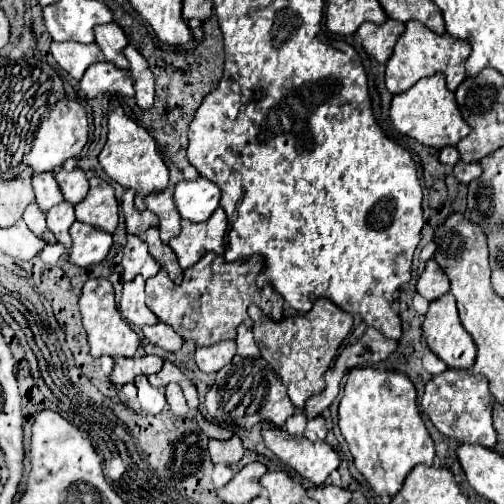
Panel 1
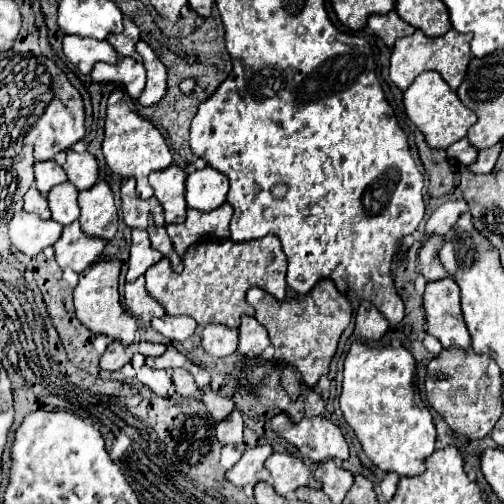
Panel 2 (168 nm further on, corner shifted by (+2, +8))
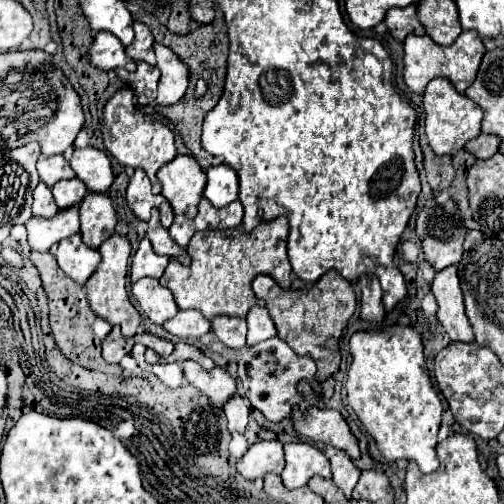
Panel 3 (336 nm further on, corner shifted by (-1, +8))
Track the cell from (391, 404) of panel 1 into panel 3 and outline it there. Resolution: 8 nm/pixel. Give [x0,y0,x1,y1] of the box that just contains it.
[347,326,441,474]

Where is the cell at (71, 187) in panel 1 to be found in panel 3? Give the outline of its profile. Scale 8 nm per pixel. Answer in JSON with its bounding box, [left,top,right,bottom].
[71,146,113,192]

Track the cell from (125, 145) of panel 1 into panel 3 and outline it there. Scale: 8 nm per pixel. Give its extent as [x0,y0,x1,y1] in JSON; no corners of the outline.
[101,88,177,194]

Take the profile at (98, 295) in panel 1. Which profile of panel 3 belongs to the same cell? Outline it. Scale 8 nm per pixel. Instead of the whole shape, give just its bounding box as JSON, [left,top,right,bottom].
[85,234,141,338]

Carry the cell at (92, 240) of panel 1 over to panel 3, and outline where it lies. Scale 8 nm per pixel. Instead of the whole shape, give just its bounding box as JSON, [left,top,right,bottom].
[57,234,101,284]

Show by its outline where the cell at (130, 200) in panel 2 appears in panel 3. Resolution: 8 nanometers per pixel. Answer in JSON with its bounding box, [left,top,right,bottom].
[127,168,173,228]

